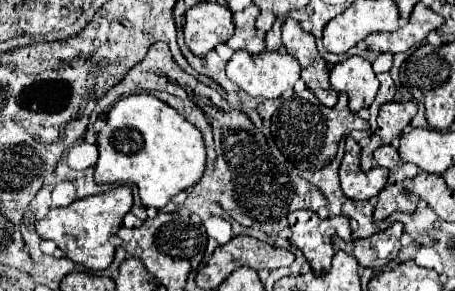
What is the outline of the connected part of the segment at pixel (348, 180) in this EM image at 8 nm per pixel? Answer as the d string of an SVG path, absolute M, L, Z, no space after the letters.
M347 136L345 158L341 160L341 168L339 168L341 188L345 196L351 200L369 200L383 190L389 170L373 168L373 172L363 172L359 168L359 154L361 154L361 146L351 136Z

